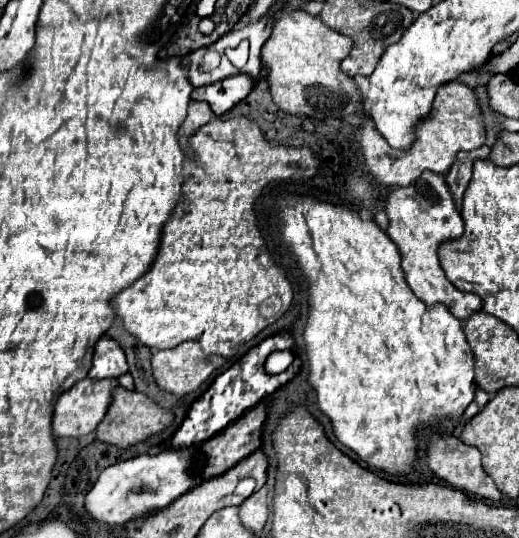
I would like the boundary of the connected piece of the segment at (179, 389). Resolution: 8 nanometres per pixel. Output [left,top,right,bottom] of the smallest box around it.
[151,341,223,397]

